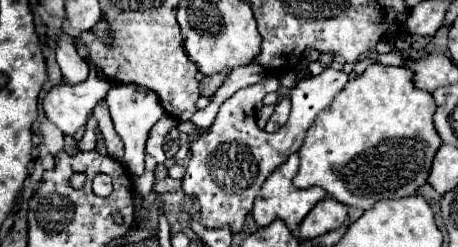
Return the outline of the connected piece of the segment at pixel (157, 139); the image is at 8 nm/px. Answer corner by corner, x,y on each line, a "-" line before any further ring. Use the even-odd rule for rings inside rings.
163,115
163,119
159,119
159,123
155,123
155,127
151,129
151,135
147,139
147,153
151,157
155,157
157,163
163,163
165,161
165,151
163,151
163,141
165,141
165,135
177,127
179,121
173,119
171,115

